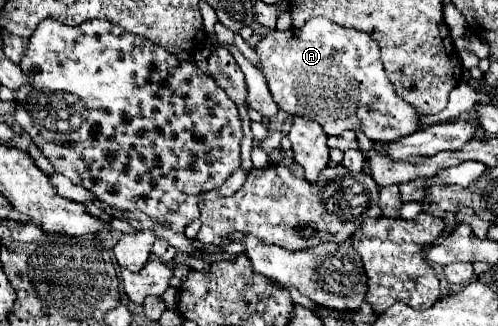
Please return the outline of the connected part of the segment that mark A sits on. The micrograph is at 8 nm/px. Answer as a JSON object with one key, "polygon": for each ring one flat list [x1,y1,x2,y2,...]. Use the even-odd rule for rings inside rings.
{"polygon":[[310,18,302,28,294,30,274,30,264,40,258,42,256,54,260,58,262,72,270,86,274,102,292,116,302,116,318,122,326,134,342,134,344,130,362,130,374,142,394,142,408,134,424,128,420,124,422,114,418,114,408,102,404,102,396,92,392,82,382,70,378,44,364,32,342,28,328,18]]}

